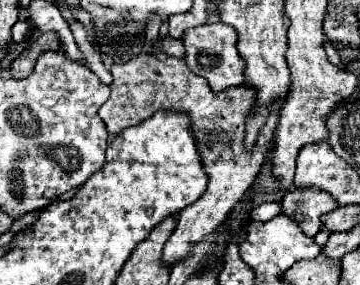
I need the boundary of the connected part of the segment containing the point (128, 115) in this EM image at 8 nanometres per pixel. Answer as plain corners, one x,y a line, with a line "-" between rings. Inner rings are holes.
155,55
137,57
131,59
129,63
113,65
111,75
113,75
113,83
109,85
111,97
99,109
99,117
105,121
109,133
119,133
127,127
139,125
159,109
175,109
187,113
193,121
193,135
197,139
203,157
205,173
209,173
209,187
205,195
201,195
201,199
193,203
193,207
185,207
185,211
179,213
177,227
163,247
161,261
165,267
173,267
175,263
191,257
193,255
191,249
197,245
197,241
203,241
205,235
215,231
225,221
225,217
235,207
235,203
239,203
245,197
247,189
251,187
263,165
267,145
273,143
275,127
279,119
279,103
273,105
273,111
261,131
259,147
251,155
245,153
243,149
243,133
245,133
245,121
253,107
253,95
255,95
253,89
239,85
213,93
207,81
191,73
185,61
177,57
167,57
165,61
159,61
-
233,135
237,135
237,147
233,147

